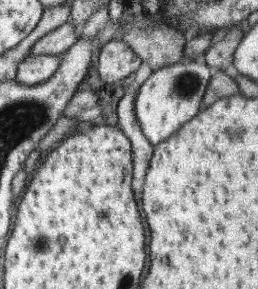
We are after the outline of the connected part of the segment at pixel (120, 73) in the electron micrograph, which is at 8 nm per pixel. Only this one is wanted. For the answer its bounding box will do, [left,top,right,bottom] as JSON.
[98,38,141,83]

